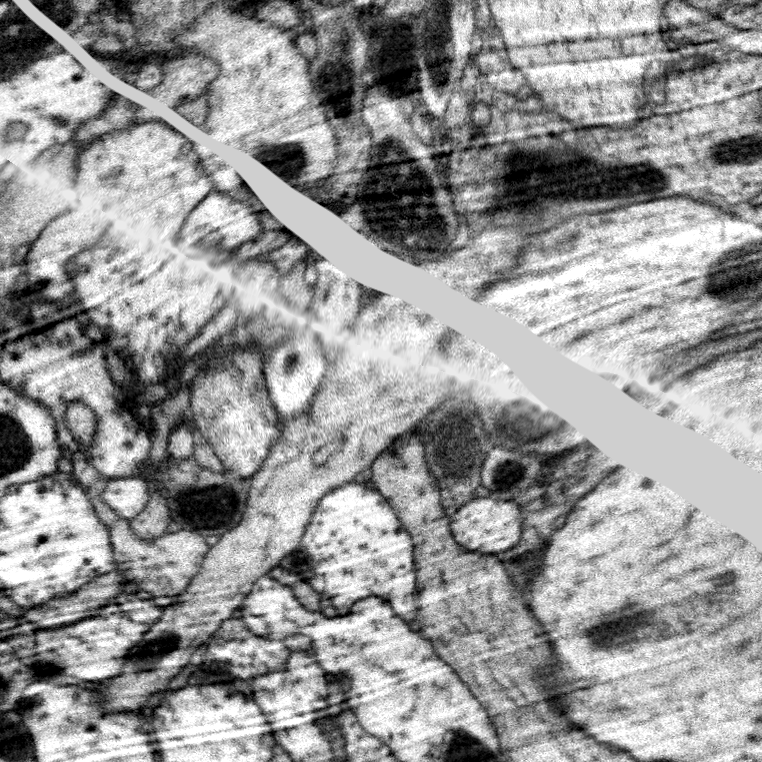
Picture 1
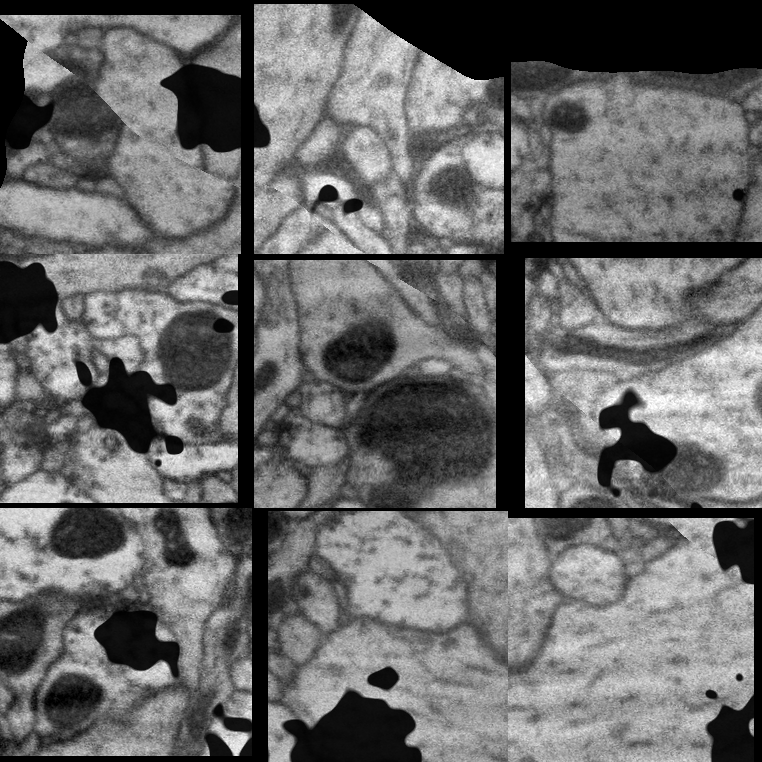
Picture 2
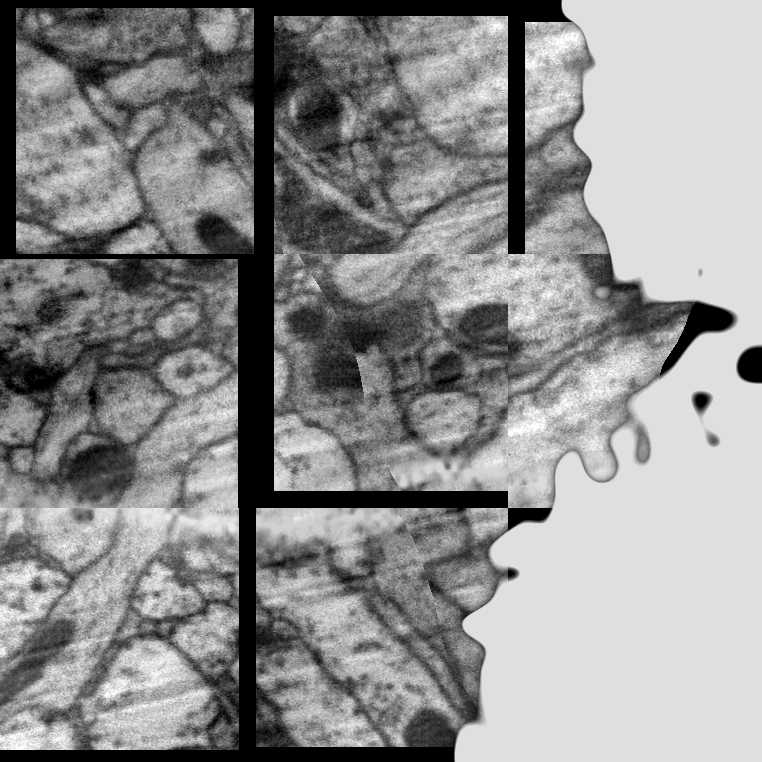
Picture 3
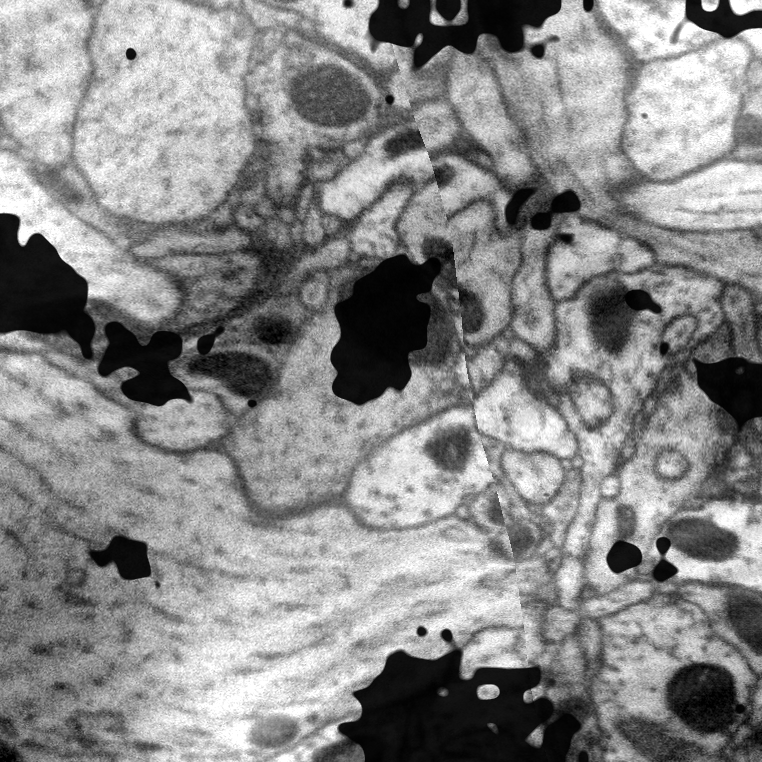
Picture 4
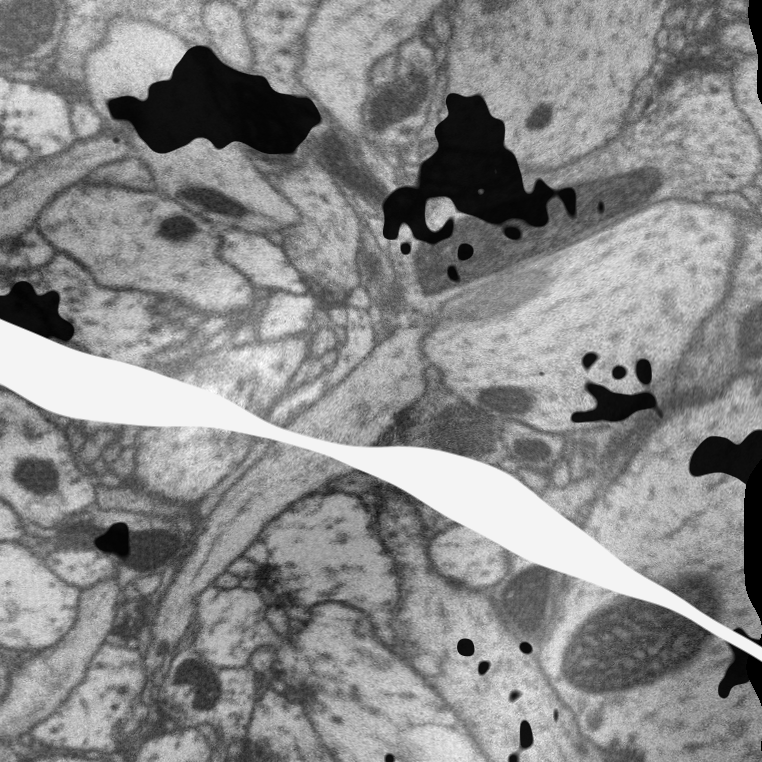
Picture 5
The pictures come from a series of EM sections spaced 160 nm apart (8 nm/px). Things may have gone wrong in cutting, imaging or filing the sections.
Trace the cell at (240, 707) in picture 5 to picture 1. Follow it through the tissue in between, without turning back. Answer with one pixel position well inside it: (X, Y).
(235, 651)

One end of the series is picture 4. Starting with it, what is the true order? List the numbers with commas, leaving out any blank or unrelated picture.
4, 2, 3, 1, 5

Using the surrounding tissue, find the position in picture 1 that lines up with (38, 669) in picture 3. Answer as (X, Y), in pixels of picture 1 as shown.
(113, 689)

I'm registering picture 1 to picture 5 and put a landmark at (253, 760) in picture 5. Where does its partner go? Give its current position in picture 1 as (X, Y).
(298, 746)

